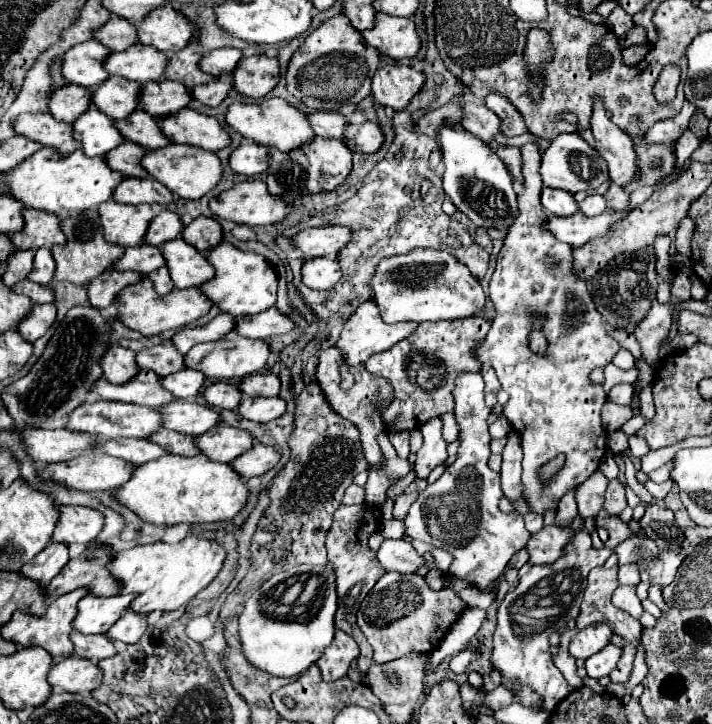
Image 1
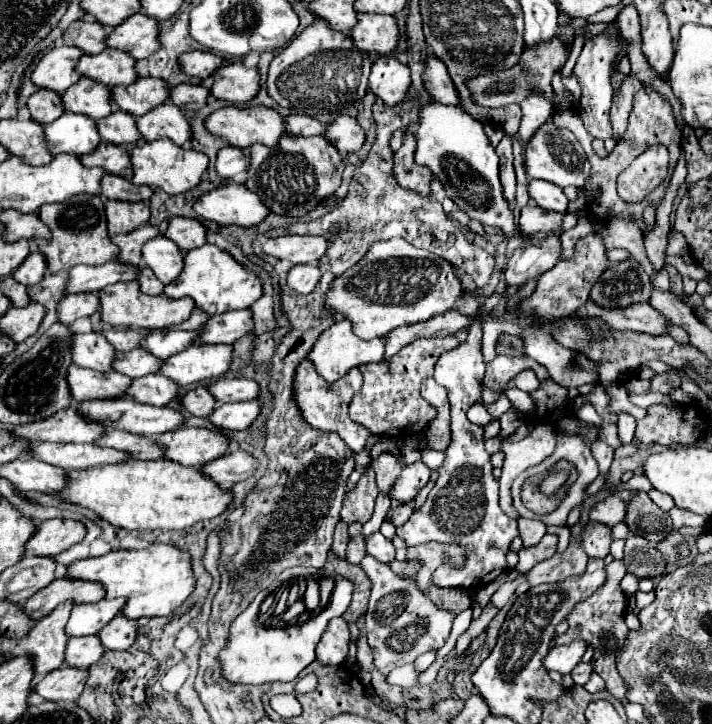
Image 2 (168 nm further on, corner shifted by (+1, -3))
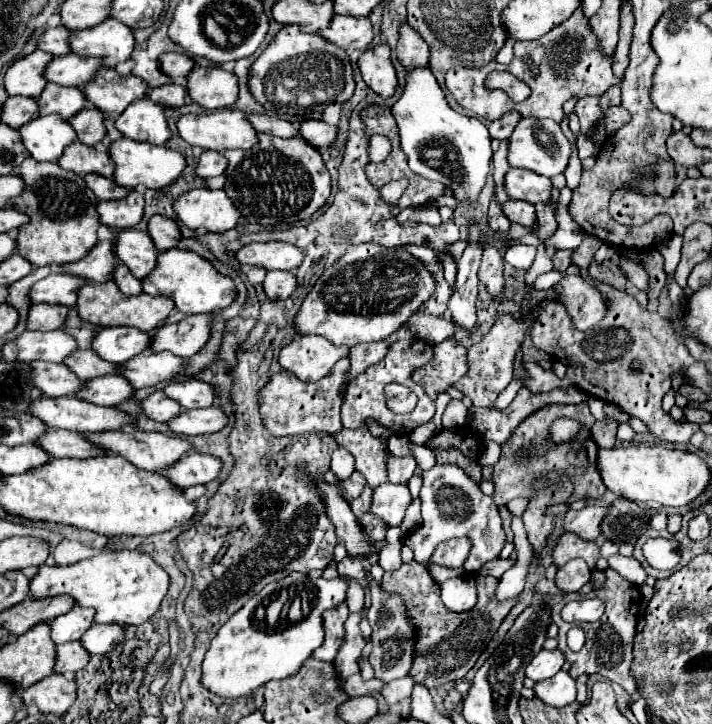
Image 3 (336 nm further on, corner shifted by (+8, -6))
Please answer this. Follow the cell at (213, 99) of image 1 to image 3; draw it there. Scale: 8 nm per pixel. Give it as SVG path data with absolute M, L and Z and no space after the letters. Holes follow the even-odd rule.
M163 85L163 87L155 87L149 93L149 99L153 103L159 103L163 107L183 107L187 105L187 89L181 85Z

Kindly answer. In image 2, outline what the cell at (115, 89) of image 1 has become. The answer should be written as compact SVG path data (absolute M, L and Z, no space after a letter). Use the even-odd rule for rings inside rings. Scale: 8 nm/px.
M80 78L78 84L62 92L62 106L68 112L86 114L92 120L106 118L112 112L110 88L90 78Z

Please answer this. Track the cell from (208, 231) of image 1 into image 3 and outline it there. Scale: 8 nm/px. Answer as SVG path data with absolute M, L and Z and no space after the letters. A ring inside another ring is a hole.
M155 215L149 221L149 235L159 251L167 251L171 247L177 247L181 241L181 231L173 219Z

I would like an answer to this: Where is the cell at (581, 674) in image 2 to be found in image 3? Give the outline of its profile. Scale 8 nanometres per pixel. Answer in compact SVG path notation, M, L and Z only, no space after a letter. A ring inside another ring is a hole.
M559 671L555 677L535 683L535 695L553 707L565 707L575 701L575 681L567 675L567 671Z

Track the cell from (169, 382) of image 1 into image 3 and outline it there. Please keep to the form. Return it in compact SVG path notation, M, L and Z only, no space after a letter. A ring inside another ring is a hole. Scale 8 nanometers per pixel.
M105 375L93 381L87 381L87 391L79 391L81 399L91 399L99 405L121 405L133 399L133 385L121 375Z

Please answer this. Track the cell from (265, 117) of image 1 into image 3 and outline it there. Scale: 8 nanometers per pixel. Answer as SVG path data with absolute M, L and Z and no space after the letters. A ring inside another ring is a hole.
M235 109L183 115L177 121L177 129L187 143L219 153L227 149L251 149L259 143L257 131L247 121L247 115Z

